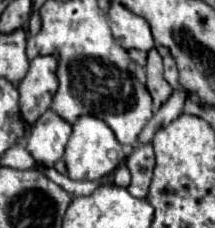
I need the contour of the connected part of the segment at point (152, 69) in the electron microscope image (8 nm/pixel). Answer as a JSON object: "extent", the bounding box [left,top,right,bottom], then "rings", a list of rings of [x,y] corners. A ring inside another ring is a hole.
{"extent":[146,47,172,107],"rings":[[[152,47],[148,51],[148,63],[146,63],[146,75],[148,75],[148,91],[154,99],[154,105],[160,107],[172,93],[172,87],[166,83],[164,79],[164,69],[162,69],[162,57],[156,51],[156,47]]]}

